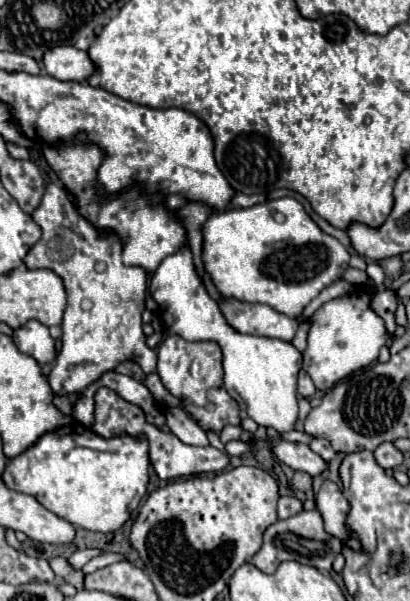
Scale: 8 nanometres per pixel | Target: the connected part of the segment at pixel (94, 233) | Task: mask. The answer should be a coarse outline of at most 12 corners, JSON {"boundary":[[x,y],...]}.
{"boundary":[[57,184],[33,220],[29,270],[67,290],[53,392],[125,360],[155,372],[147,272]]}

